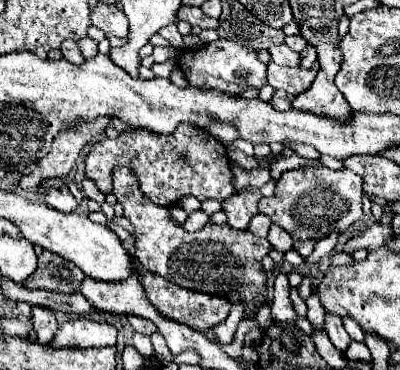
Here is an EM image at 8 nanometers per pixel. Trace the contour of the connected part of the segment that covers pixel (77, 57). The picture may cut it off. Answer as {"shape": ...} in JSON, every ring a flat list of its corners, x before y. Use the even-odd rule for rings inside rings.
{"shape":[[65,40,65,42,61,42,61,52,63,52,63,58,67,58,69,62,73,62,73,64,77,64,77,66,85,62,85,58,81,56,81,50,79,50,79,46,77,46,75,40]]}

